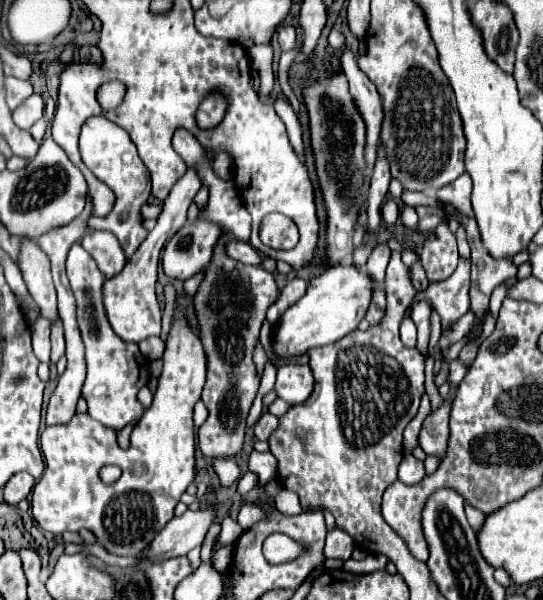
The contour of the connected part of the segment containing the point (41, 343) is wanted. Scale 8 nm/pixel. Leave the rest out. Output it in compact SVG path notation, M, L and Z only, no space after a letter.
M43 317L37 319L37 323L31 327L33 333L33 353L41 363L49 363L49 321L43 321Z

